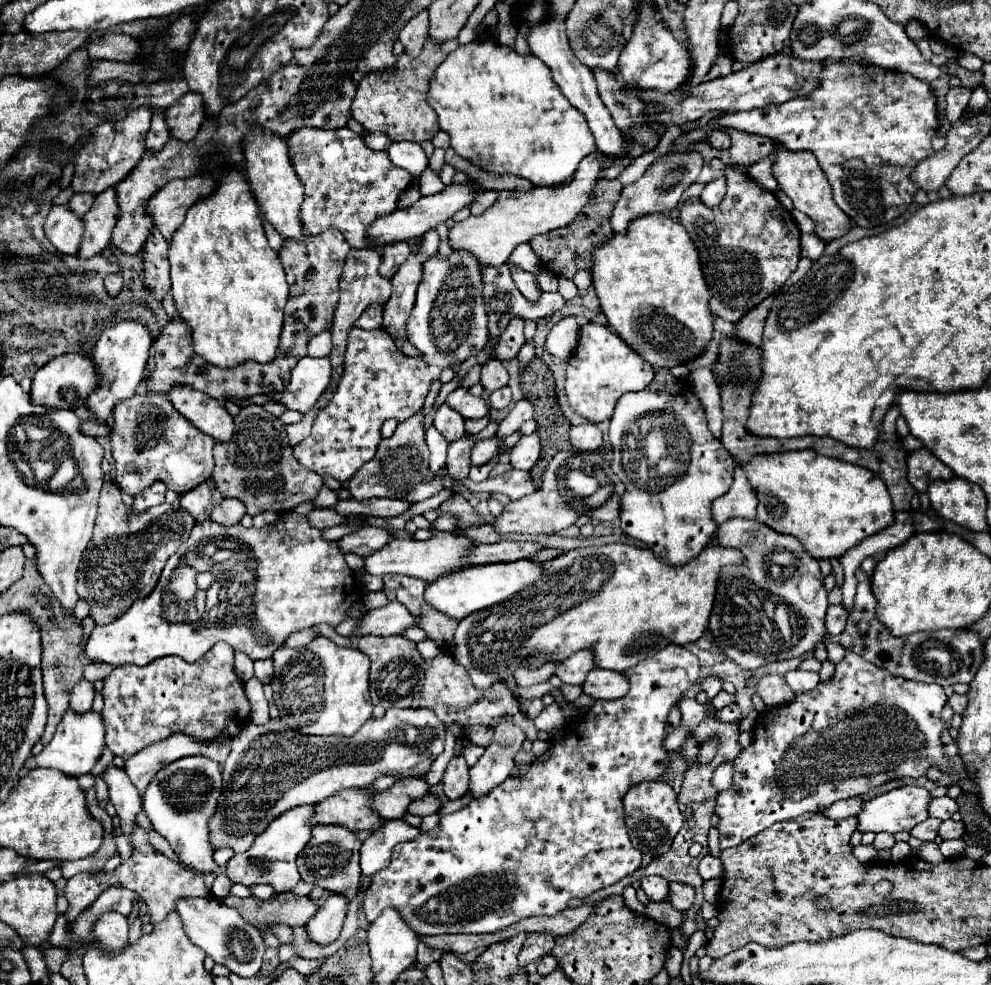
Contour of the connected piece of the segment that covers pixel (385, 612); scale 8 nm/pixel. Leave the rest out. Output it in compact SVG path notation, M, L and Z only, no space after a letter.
M389 602L389 606L385 608L369 610L363 616L355 636L363 636L363 634L393 636L393 634L401 634L401 630L407 630L409 626L417 626L417 616L411 616L409 610L405 610L405 606L401 606L399 602Z

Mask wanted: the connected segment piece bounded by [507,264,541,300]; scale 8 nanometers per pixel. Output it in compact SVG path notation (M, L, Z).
M507 264L511 274L513 274L513 282L517 284L517 288L521 290L521 294L529 300L537 300L541 290L539 290L539 284L535 280L535 274L529 274L525 270L521 270L519 266L513 266L513 264Z

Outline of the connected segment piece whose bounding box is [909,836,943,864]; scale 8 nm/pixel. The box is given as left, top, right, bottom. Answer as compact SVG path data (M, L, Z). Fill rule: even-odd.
M909 838L909 846L913 848L913 850L917 850L917 854L919 854L919 858L925 858L927 862L933 862L933 864L937 864L937 862L943 862L943 854L939 852L939 846L935 844L935 842L921 842L919 838Z

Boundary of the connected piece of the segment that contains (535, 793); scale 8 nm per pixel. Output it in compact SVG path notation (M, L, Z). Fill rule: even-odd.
M669 644L665 648L661 648L657 654L643 658L637 666L633 666L633 670L625 670L627 678L629 678L629 694L625 694L625 698L617 698L617 700L595 700L595 704L587 710L581 712L579 720L573 724L575 728L571 730L571 736L567 738L567 742L557 742L555 748L549 750L549 758L533 764L529 768L529 772L523 778L507 778L503 784L499 784L495 790L491 790L485 798L481 798L479 802L471 800L467 806L463 806L461 810L443 816L439 826L429 830L429 832L421 832L415 840L411 842L401 842L393 848L393 856L391 856L391 864L389 868L385 868L383 872L377 872L371 878L369 888L365 890L365 898L363 898L363 912L367 916L369 922L373 922L383 908L397 908L401 912L401 916L407 920L409 926L413 926L413 930L417 934L425 934L425 936L439 936L439 934L491 934L491 932L499 932L505 930L507 926L529 918L529 916L553 916L561 910L567 908L567 902L571 898L581 898L585 900L587 896L591 896L593 892L611 886L615 882L619 882L621 878L633 874L635 870L639 870L641 866L641 852L637 848L633 848L629 834L627 834L627 826L625 826L625 812L623 812L623 796L627 794L627 790L631 786L637 786L641 782L657 782L663 780L663 774L669 766L669 752L663 746L665 734L667 734L667 718L669 712L679 704L679 700L683 698L685 690L689 690L697 678L699 678L699 658L689 652L683 646L677 644Z

